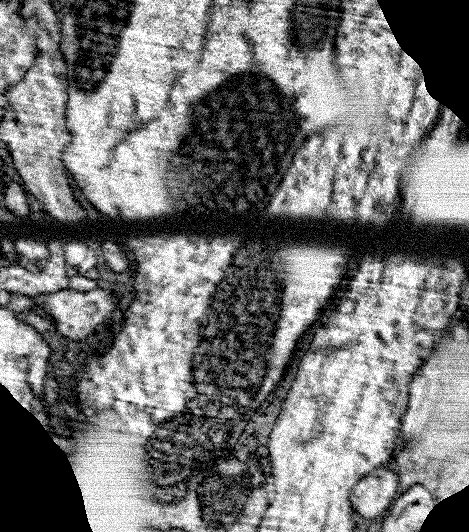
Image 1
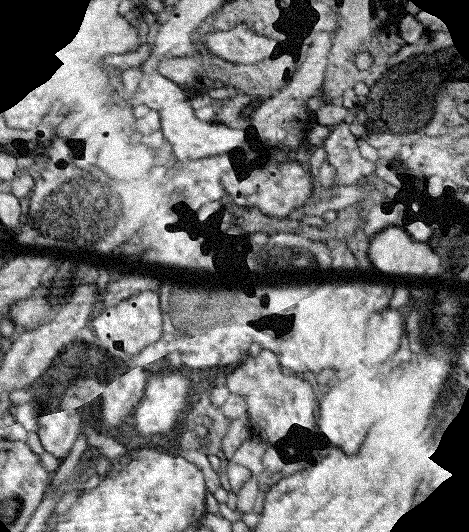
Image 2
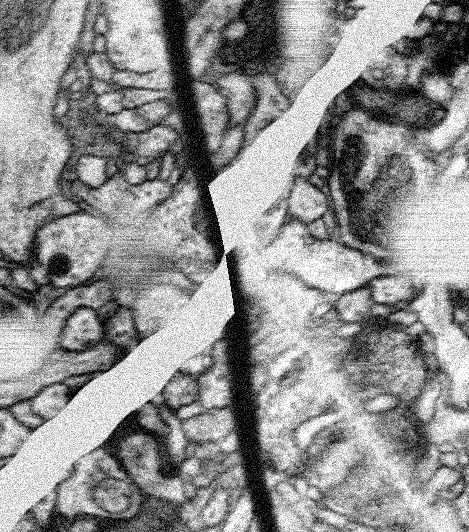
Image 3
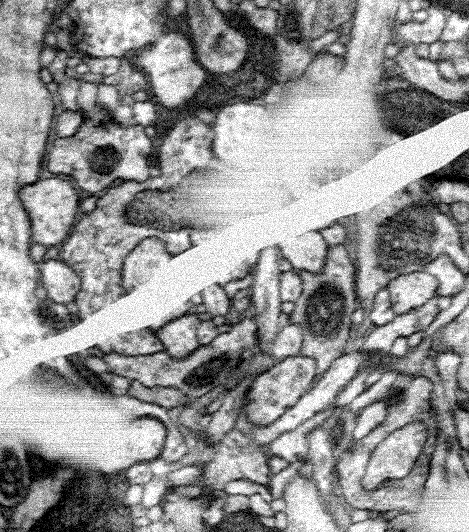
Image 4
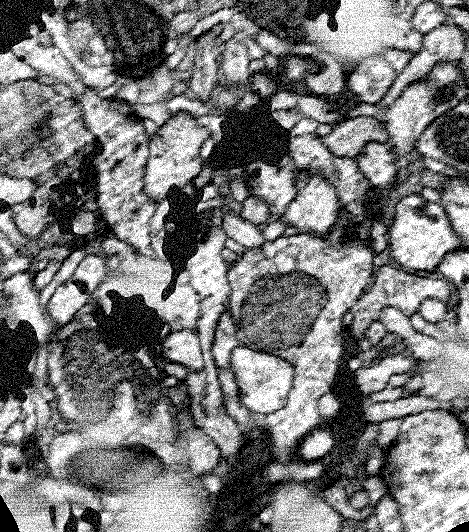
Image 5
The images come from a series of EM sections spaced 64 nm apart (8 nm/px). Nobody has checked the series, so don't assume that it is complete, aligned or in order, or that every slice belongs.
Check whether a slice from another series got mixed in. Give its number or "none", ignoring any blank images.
1

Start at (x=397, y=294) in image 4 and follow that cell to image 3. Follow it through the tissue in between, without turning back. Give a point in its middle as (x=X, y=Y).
(x=390, y=290)

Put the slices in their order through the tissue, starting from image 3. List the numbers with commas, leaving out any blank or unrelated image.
3, 5, 2, 4

